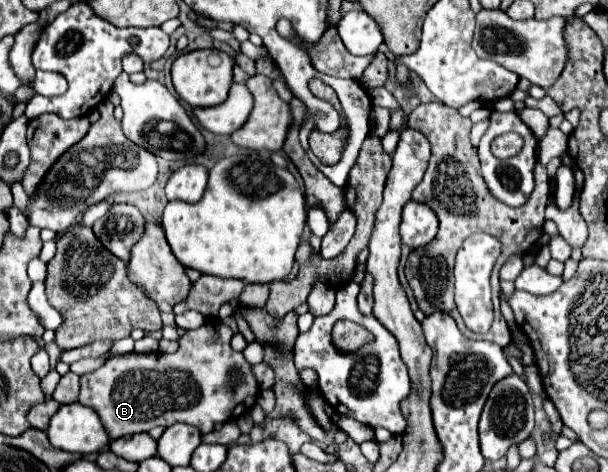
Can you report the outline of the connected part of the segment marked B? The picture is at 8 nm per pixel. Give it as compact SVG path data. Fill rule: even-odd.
M205 320L205 324L201 328L189 330L189 334L185 332L181 336L181 346L175 354L121 354L115 356L111 360L107 360L99 370L81 376L81 394L79 394L79 402L93 408L103 426L107 428L109 436L121 438L127 434L137 434L137 432L147 432L155 426L171 426L175 422L187 422L191 426L199 426L203 434L211 432L213 426L217 422L227 422L227 420L235 420L239 416L243 416L245 412L249 412L249 408L255 404L257 392L259 392L259 384L253 376L253 366L243 358L243 354L233 352L229 346L233 332L231 328L219 320ZM237 366L243 372L243 382L237 390L229 390L229 370Z

